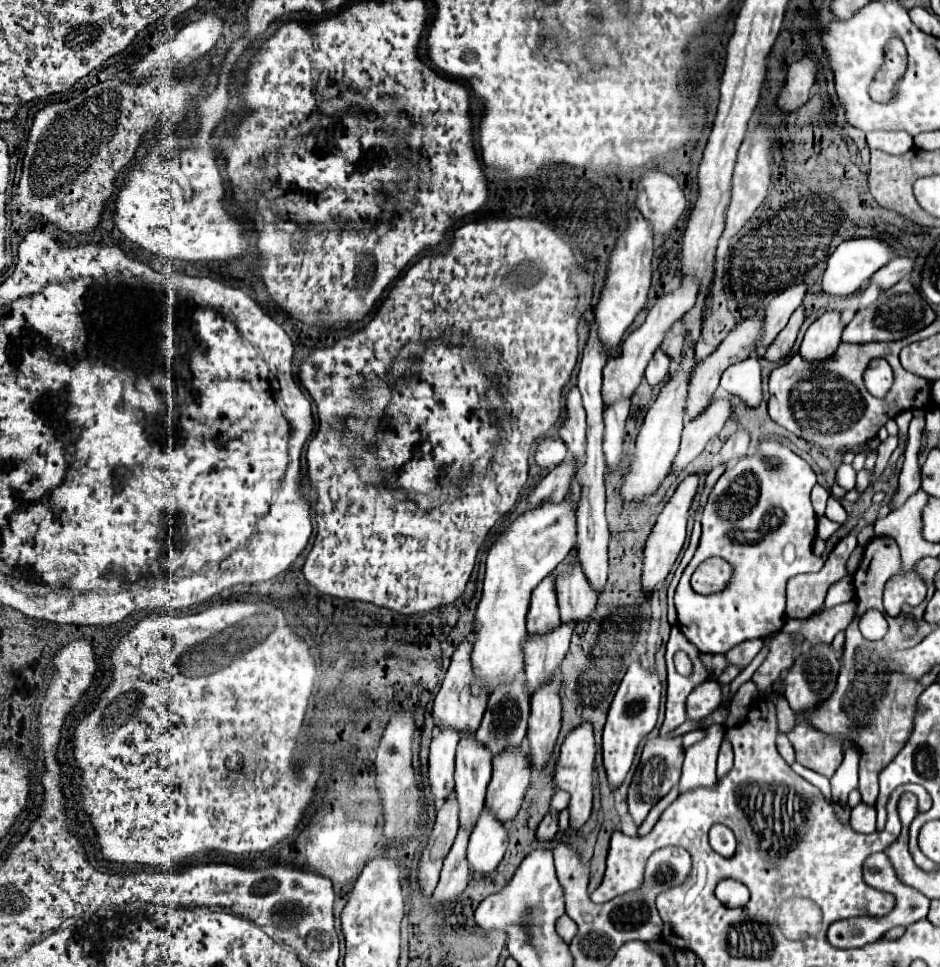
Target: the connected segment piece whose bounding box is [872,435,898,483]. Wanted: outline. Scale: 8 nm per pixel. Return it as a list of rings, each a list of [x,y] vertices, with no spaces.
[[[890,435],[886,441],[880,443],[878,447],[878,461],[876,461],[876,475],[872,477],[872,483],[882,475],[882,471],[886,469],[886,463],[888,463],[888,457],[892,455],[892,451],[898,447],[898,435]]]

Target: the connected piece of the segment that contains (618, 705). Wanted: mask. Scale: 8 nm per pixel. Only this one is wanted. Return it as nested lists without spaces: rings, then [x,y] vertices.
[[[634,661],[616,695],[614,701],[610,705],[608,711],[608,721],[604,727],[604,739],[602,739],[602,755],[604,755],[604,767],[608,773],[608,781],[612,785],[620,785],[632,765],[632,759],[636,755],[638,743],[654,729],[656,725],[656,717],[658,717],[658,705],[660,705],[660,677],[656,671],[650,671],[646,667],[640,665],[640,661]]]

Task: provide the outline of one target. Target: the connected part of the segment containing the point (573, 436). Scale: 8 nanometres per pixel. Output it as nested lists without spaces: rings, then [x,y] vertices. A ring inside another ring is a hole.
[[[576,387],[566,395],[566,411],[568,419],[560,429],[560,439],[566,443],[578,471],[586,459],[586,413],[582,409],[582,399]]]

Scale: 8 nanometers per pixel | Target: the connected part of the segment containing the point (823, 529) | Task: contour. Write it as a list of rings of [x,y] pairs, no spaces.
[[[820,517],[820,519],[818,519],[818,537],[828,539],[828,537],[834,535],[838,529],[840,529],[840,523],[830,521],[828,517]]]

